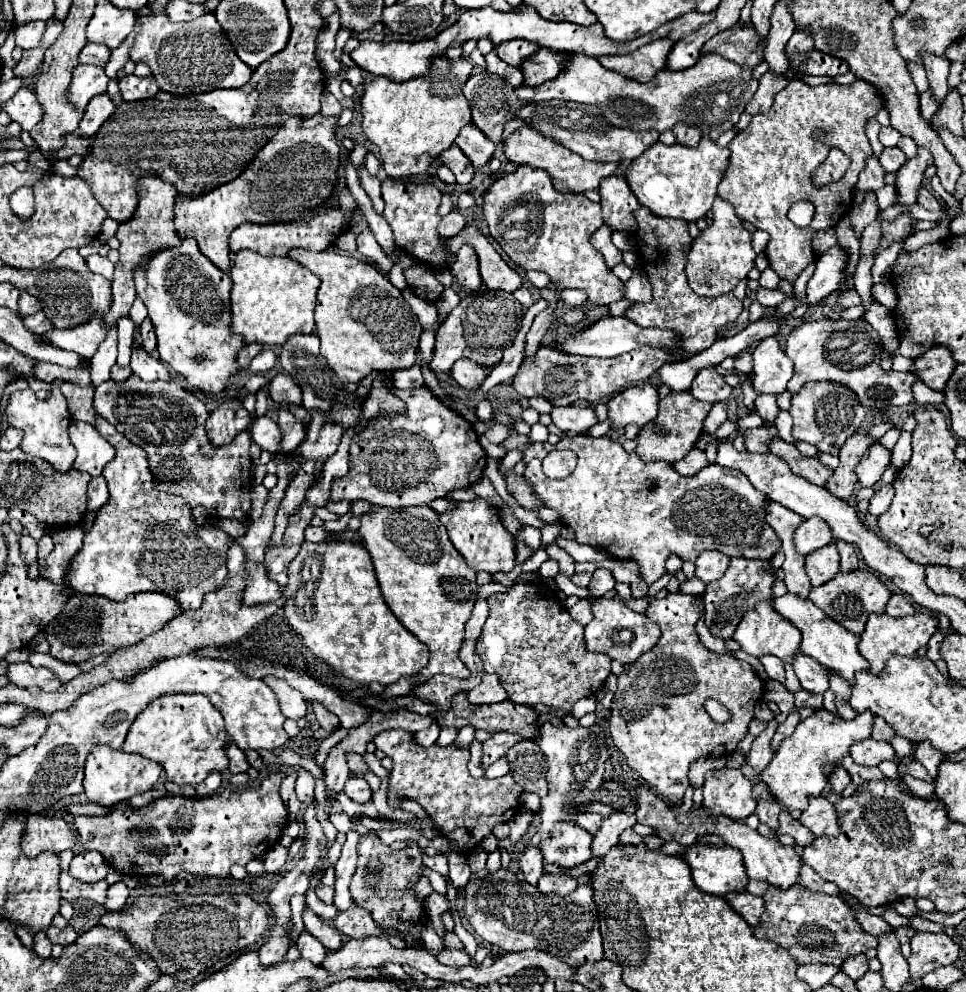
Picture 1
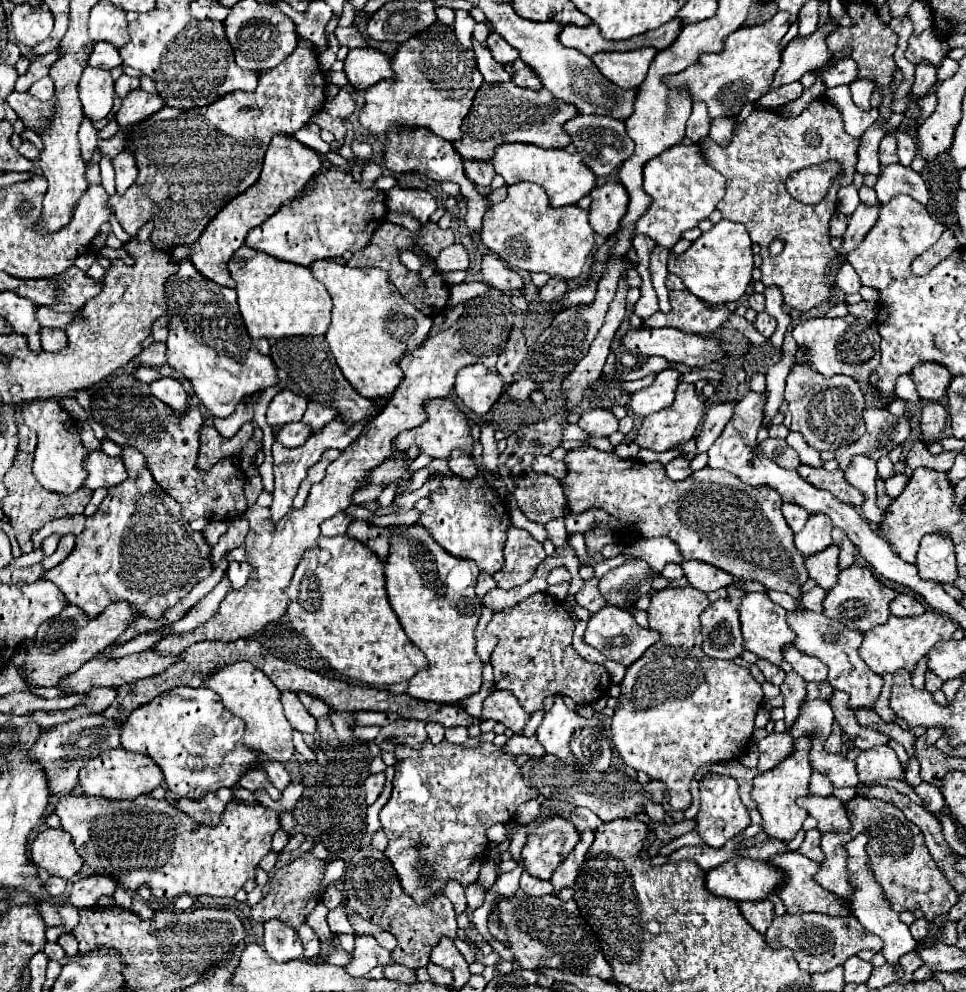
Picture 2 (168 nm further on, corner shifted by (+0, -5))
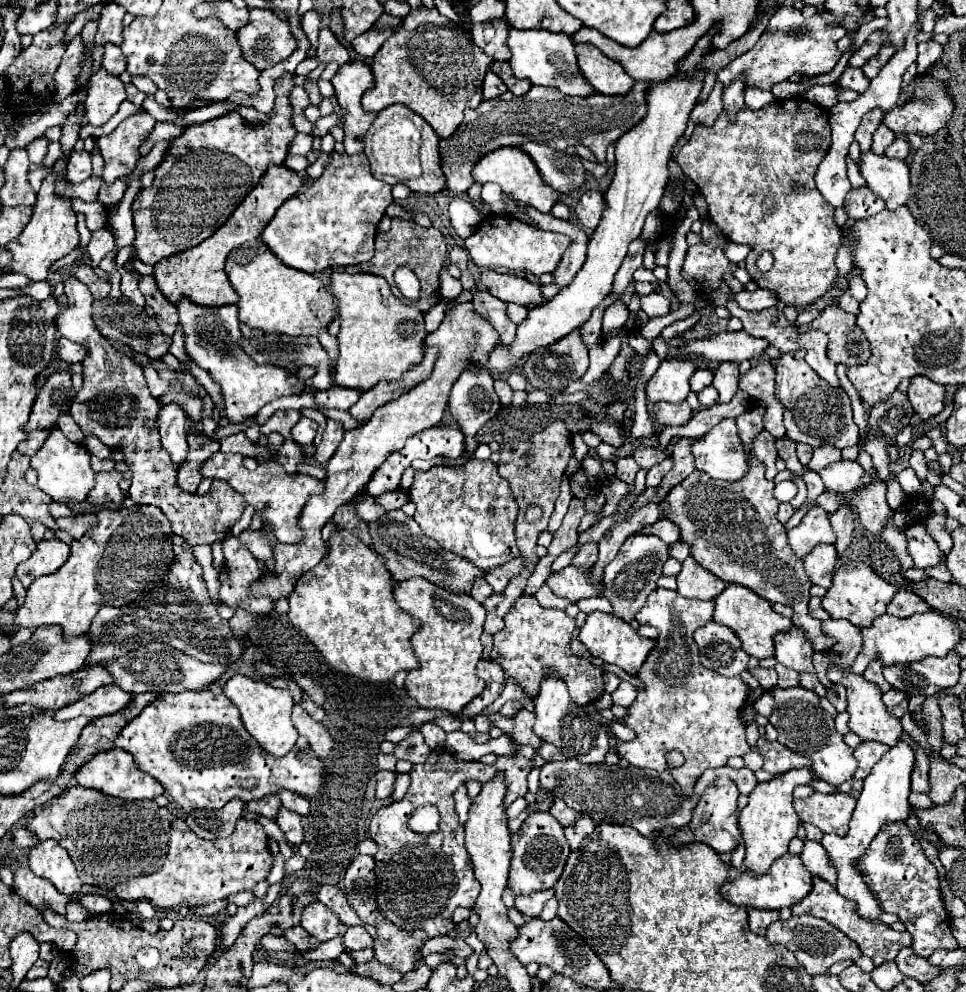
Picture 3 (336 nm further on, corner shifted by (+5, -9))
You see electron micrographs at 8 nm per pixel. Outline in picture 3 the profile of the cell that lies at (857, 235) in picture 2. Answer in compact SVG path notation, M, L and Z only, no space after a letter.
M866 187L852 189L848 193L848 199L844 201L844 211L846 211L848 219L854 219L854 221L868 219L868 217L880 213L882 209L884 209L884 201L876 195L872 195L872 191L868 191Z

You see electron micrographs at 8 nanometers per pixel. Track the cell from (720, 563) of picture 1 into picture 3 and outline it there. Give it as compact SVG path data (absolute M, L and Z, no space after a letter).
M692 557L682 563L682 571L678 575L678 593L690 599L716 599L726 589L722 579L716 579L710 571L696 565Z

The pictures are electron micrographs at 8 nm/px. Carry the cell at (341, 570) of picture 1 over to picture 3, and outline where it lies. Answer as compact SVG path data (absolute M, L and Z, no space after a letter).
M338 529L330 535L328 553L316 565L316 571L306 571L296 581L288 597L288 619L316 645L326 663L336 671L370 683L386 683L398 671L418 667L410 645L418 623L400 611L392 587L394 583L384 567L384 559L350 531Z

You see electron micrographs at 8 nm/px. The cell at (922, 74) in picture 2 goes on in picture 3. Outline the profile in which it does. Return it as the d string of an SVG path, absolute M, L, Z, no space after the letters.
M932 41L932 43L920 43L918 45L918 59L916 59L916 65L918 65L918 75L924 75L942 55L942 47Z

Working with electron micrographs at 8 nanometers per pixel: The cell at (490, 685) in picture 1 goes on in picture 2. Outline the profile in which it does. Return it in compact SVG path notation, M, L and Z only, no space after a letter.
M495 691L491 693L485 701L483 701L483 715L485 719L493 719L497 723L503 723L505 727L509 727L513 733L521 733L531 717L531 713L525 713L521 703L517 701L517 697L509 691Z

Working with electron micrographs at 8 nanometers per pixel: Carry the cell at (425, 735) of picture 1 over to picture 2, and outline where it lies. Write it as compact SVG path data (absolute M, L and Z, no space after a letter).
M427 723L427 735L429 735L429 741L431 743L441 743L443 741L443 735L445 735L445 727L441 723Z

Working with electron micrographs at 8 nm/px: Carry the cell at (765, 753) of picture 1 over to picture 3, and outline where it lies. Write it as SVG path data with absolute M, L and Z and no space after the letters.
M764 737L758 739L758 753L764 759L764 767L762 769L772 773L772 775L786 773L786 771L796 769L796 767L810 767L808 759L802 759L802 755L790 751L788 747L780 745L778 741L770 743Z

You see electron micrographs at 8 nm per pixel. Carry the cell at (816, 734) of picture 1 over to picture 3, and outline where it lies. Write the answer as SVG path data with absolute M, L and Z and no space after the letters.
M792 769L770 781L758 783L754 791L748 795L748 805L740 811L740 829L742 829L742 839L746 843L744 865L750 871L758 875L768 871L766 867L788 851L788 843L796 837L796 831L800 827L800 817L796 815L794 805L792 805L792 791L796 785L812 783L812 780L813 773L810 769Z

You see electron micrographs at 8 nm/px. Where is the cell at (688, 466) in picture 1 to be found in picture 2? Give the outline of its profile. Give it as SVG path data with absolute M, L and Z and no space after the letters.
M675 457L673 461L665 463L665 473L667 473L667 477L673 479L673 481L683 481L683 479L687 479L693 471L691 471L691 467L689 467L689 459L685 459L685 457Z

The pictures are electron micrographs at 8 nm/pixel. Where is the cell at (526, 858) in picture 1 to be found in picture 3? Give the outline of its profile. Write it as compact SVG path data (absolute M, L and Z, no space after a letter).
M536 891L536 893L528 893L528 895L516 895L516 909L528 917L536 917L540 915L544 903L548 899L554 897L554 891Z

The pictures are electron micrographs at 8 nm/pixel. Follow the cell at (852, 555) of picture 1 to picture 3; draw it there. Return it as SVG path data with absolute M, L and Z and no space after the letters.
M840 507L836 513L830 515L832 529L836 533L836 551L838 555L844 555L844 551L852 543L852 529L854 529L854 513L848 507Z

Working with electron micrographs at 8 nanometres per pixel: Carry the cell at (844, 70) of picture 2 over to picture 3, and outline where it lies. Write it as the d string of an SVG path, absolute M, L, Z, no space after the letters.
M846 67L838 79L838 85L842 89L852 89L856 93L864 93L868 89L868 83L870 81L864 77L862 69L858 69L858 67Z

